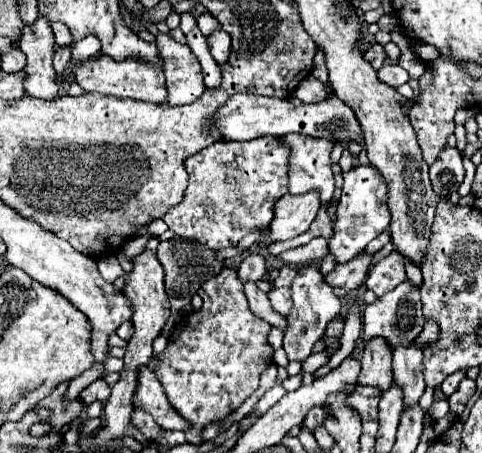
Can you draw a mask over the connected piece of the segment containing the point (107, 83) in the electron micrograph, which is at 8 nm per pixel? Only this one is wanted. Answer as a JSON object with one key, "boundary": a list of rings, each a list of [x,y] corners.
{"boundary":[[[106,54],[94,56],[86,62],[80,62],[74,68],[74,80],[86,92],[100,92],[106,96],[116,96],[116,98],[134,98],[134,100],[160,104],[168,96],[162,68],[150,66],[148,62],[138,62],[138,58],[124,58],[122,62],[114,62],[112,58],[106,58]]]}

